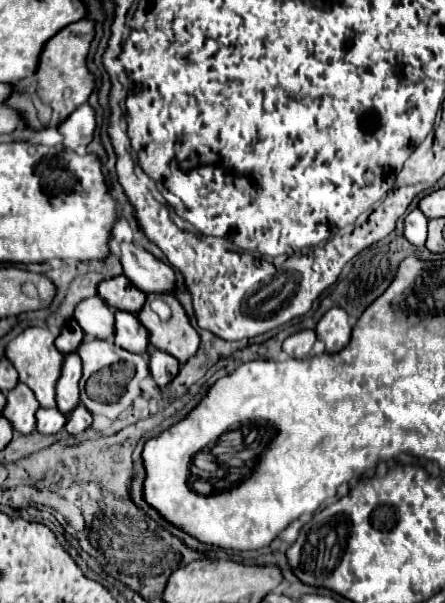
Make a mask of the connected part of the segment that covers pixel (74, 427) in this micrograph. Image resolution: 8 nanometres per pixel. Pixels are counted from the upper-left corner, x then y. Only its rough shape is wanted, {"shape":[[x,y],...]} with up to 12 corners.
{"shape":[[78,405],[66,423],[70,435],[80,435],[92,425],[92,415]]}

